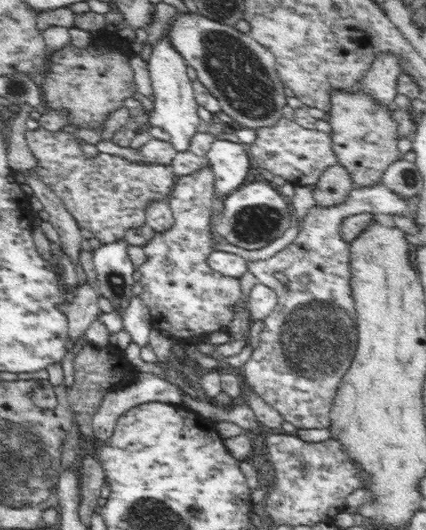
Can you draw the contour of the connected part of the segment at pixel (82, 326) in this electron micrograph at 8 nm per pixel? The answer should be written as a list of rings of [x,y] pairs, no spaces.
[[[88,282],[74,288],[76,295],[72,304],[66,305],[68,335],[72,342],[85,338],[87,329],[102,314],[98,307],[99,294]]]

